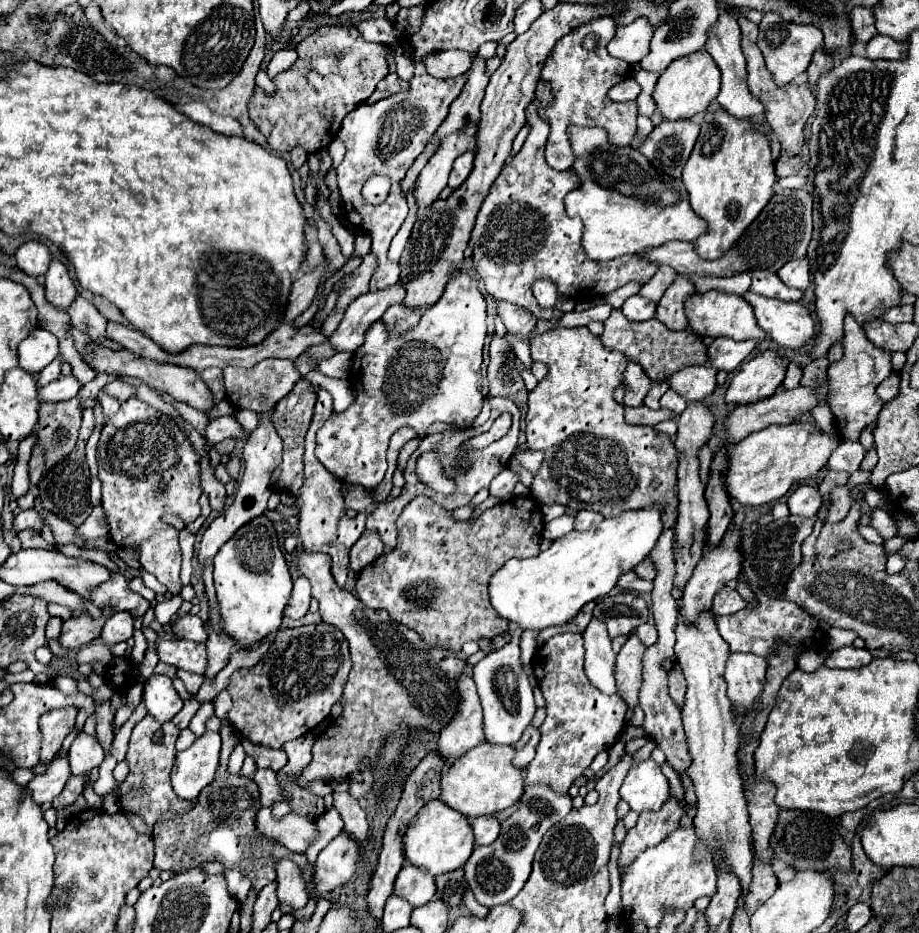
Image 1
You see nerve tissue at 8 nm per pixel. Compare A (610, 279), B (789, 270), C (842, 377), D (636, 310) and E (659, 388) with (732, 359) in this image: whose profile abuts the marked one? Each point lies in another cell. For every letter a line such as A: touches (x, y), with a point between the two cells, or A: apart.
A: apart
B: apart
C: apart
D: apart
E: apart

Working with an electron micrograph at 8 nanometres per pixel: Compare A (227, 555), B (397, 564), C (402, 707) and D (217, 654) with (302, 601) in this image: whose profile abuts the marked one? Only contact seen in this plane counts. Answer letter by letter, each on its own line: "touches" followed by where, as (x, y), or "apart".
A: touches (289, 598)
B: apart
C: touches (309, 583)
D: apart

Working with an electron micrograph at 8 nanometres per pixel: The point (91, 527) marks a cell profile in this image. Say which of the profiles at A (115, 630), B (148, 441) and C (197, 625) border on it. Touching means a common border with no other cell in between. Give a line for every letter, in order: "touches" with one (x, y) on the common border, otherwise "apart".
A: apart
B: touches (106, 518)
C: apart

